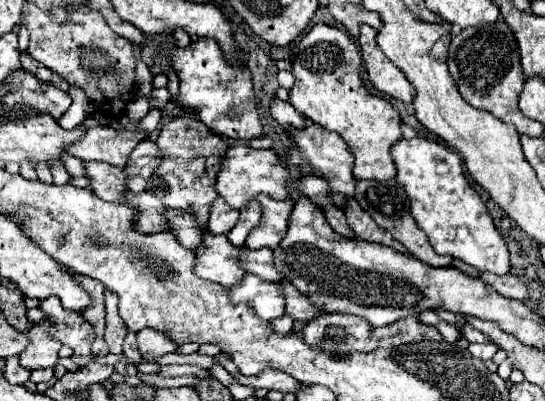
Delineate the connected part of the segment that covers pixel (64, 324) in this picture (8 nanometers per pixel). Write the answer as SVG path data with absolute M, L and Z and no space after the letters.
M47 298L41 302L41 310L49 316L49 334L55 336L55 340L59 340L61 344L67 344L75 350L73 354L73 362L79 368L85 368L91 360L93 354L91 344L95 340L95 332L91 328L91 324L87 320L83 320L81 314L77 312L67 312L65 308L61 308L61 302L57 298Z

